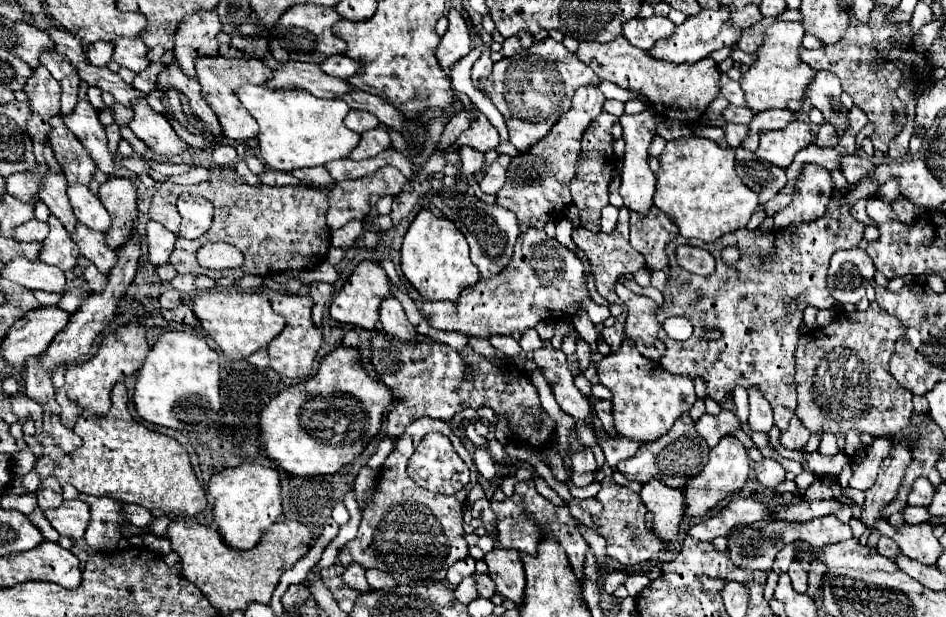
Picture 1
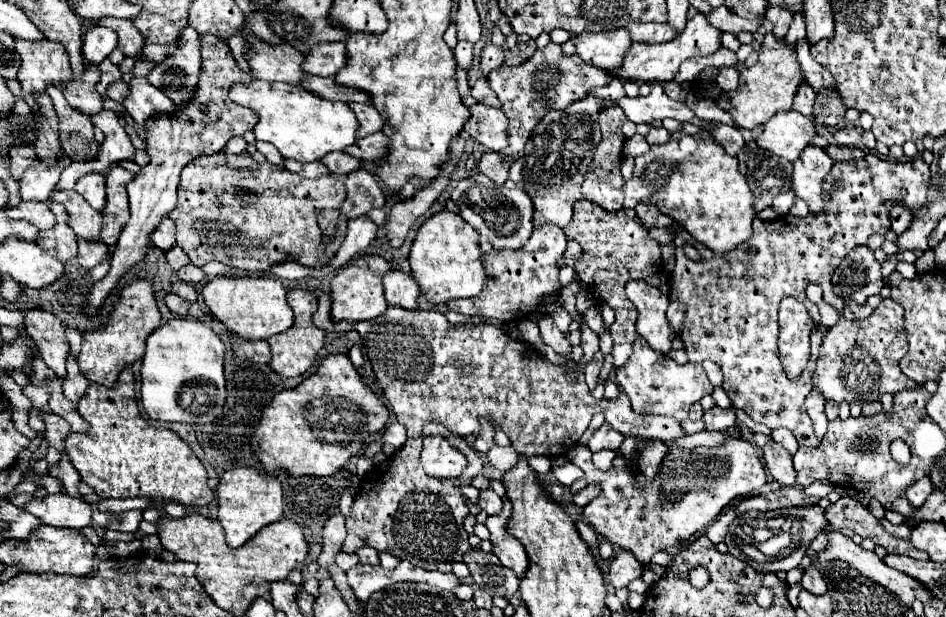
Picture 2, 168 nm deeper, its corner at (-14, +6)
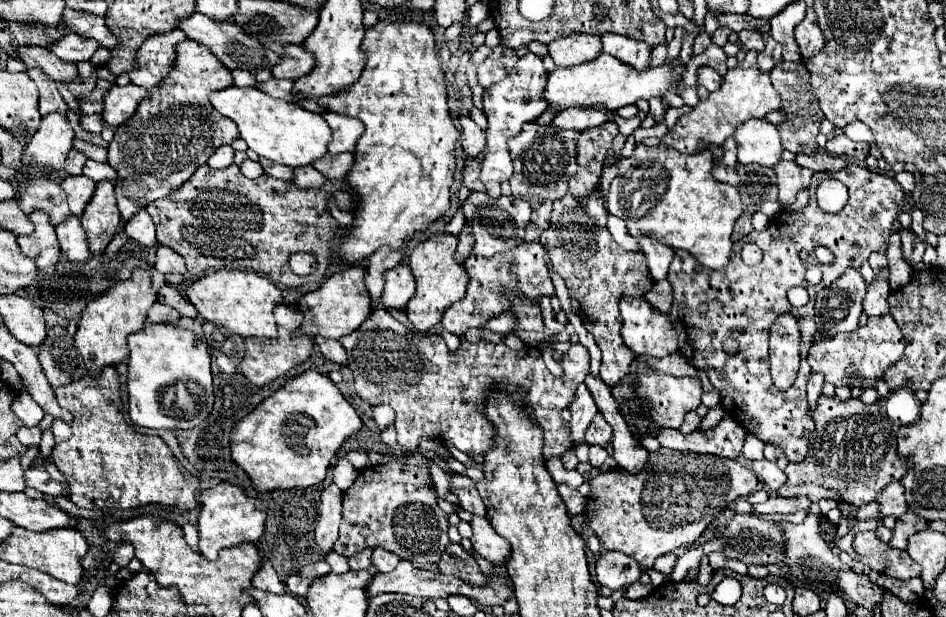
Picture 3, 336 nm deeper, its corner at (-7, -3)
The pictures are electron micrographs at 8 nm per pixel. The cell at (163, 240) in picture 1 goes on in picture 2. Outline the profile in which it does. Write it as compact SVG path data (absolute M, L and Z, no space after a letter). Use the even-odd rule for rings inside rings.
M162 218L162 224L156 228L156 232L150 236L150 240L164 252L168 252L176 244L176 226L170 218Z

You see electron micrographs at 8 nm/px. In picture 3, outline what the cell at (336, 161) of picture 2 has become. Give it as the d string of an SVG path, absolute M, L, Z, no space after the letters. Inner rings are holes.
M305 165L301 169L293 169L293 183L299 189L317 189L317 187L323 187L325 181L327 179L319 171L315 171L311 165Z

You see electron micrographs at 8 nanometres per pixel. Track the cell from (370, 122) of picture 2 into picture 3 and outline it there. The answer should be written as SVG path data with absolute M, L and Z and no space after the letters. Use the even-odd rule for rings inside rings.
M323 113L325 121L329 123L329 127L333 129L333 141L329 143L329 155L339 155L345 151L355 151L357 139L363 133L361 121L353 119L353 117L345 117L339 113Z

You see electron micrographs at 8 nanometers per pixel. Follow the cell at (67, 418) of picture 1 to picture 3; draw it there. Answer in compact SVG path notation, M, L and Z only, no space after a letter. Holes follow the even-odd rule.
M47 325L47 337L45 345L39 349L39 361L51 387L67 385L83 377L87 371L77 347L73 345L73 337L61 325Z

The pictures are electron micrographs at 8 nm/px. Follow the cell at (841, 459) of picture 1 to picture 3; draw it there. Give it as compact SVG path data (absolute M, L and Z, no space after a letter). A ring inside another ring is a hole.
M909 387L889 391L873 405L865 405L853 397L839 401L837 397L819 395L817 407L813 409L815 431L813 437L809 437L809 453L805 461L789 463L785 467L787 481L777 495L805 495L813 503L819 499L835 499L853 505L875 501L887 483L899 481L907 473L905 461L897 455L895 431L905 423L917 423L919 411L921 403ZM887 433L891 433L889 439Z

